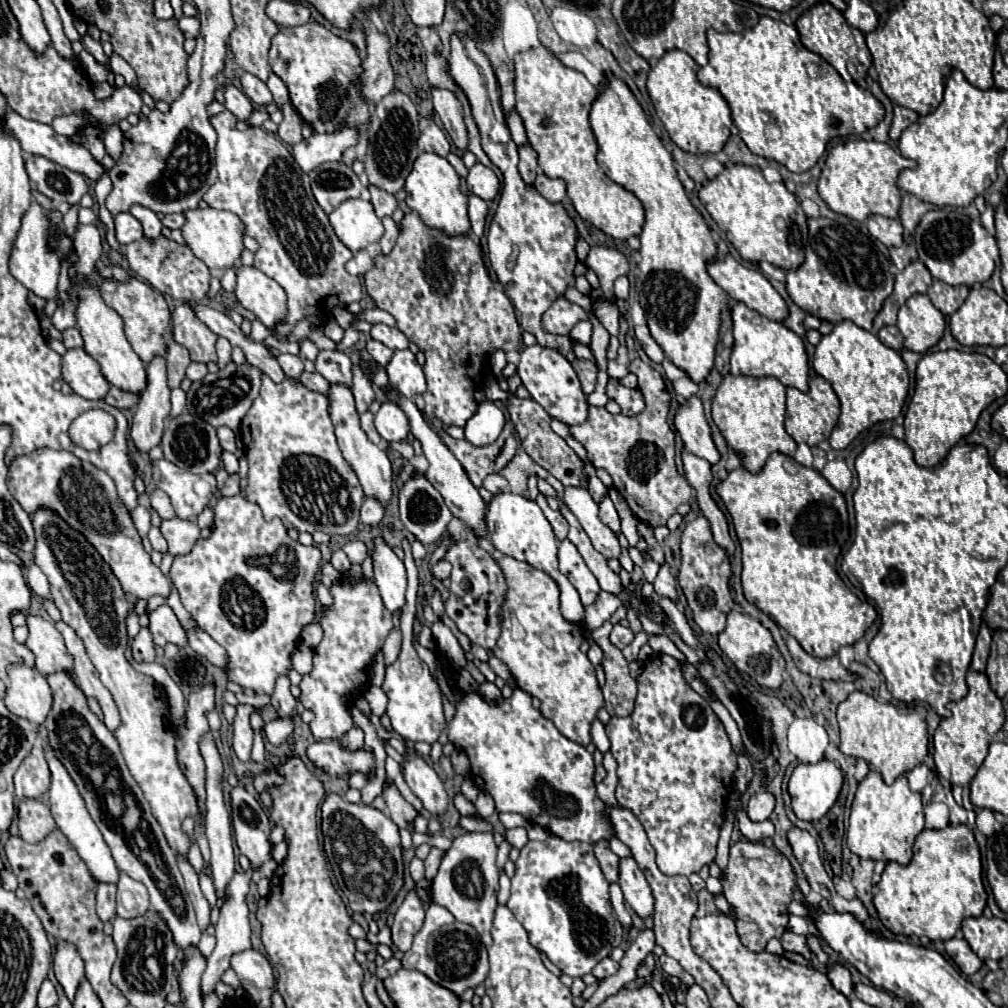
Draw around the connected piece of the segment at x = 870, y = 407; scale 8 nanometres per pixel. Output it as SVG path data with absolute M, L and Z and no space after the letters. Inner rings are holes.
M842 320L834 324L830 334L822 336L820 344L816 346L812 366L816 374L832 384L840 400L840 418L830 436L830 446L834 450L846 448L872 424L888 418L894 420L902 412L908 396L908 370L900 352L884 346L878 336L856 326L854 322Z

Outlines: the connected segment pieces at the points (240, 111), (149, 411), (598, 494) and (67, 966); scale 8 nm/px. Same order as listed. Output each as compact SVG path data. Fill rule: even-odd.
M224 82L222 90L224 90L224 106L232 110L232 114L236 114L240 120L248 120L248 116L252 114L252 102L232 82Z
M154 356L146 364L146 388L140 396L140 406L134 410L130 424L130 436L138 450L148 452L160 444L162 430L170 410L170 388L166 384L166 358Z
M592 474L590 476L590 482L588 482L588 492L592 494L592 498L594 498L594 502L602 502L602 498L604 498L604 494L608 492L608 488Z
M60 940L56 944L52 968L54 968L56 980L62 984L66 996L72 1000L74 994L76 994L78 984L84 980L84 962L82 962L76 946L72 946L70 942Z

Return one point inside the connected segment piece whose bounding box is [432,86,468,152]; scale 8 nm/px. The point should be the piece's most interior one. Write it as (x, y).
(449, 109)

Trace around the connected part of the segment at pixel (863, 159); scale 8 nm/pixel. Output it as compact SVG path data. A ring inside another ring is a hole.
M848 140L830 150L818 180L818 194L830 210L858 222L864 222L870 214L898 218L900 190L896 186L896 178L906 168L916 168L916 162L904 158L898 150L884 142Z

